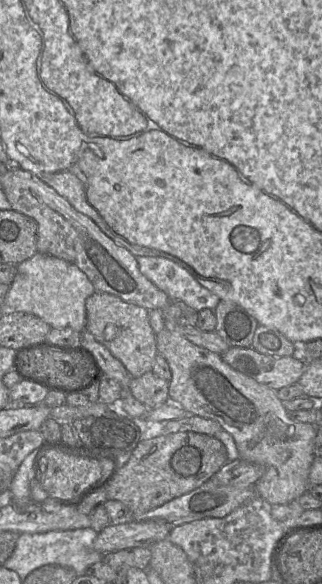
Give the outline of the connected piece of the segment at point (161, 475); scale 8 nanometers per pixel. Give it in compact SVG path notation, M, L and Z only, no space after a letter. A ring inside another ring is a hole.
M195 432L162 434L140 441L128 461L105 486L105 491L108 500L119 501L132 515L139 515L193 491L210 480L226 463L226 447L216 437Z

